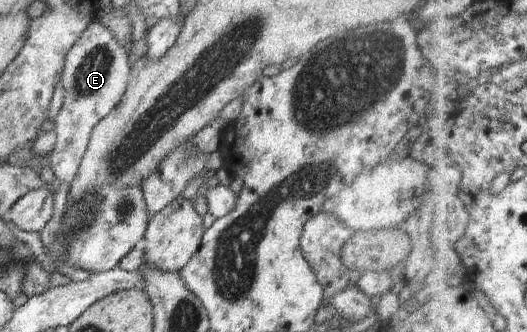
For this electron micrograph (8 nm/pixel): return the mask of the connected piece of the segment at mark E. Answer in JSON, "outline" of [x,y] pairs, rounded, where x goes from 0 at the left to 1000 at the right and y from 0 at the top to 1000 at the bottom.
{"outline":[[[173,66],[127,157],[112,241],[123,271],[121,307],[99,364],[108,416],[93,461],[91,503],[110,536],[108,548],[139,548],[178,383],[231,301],[247,208],[243,154],[194,69]]]}

